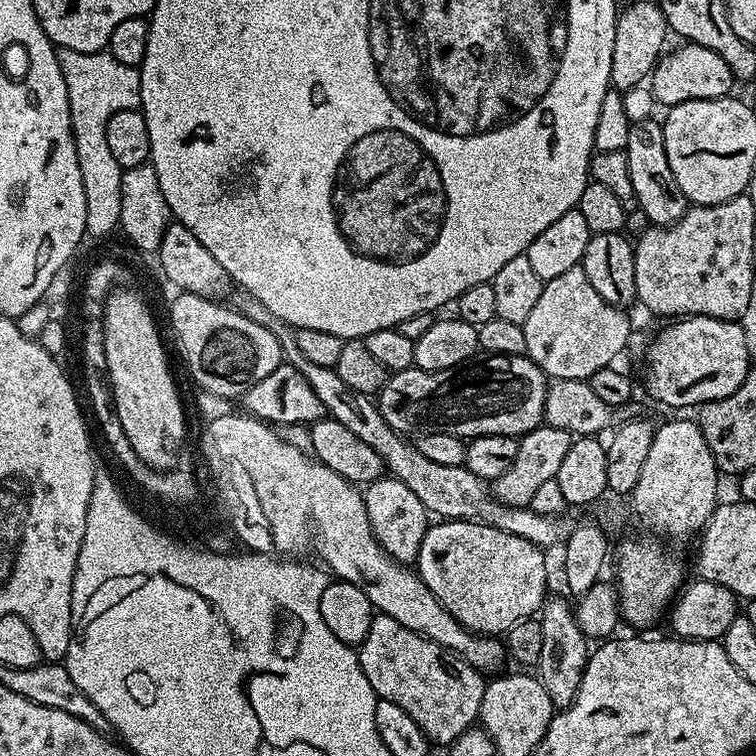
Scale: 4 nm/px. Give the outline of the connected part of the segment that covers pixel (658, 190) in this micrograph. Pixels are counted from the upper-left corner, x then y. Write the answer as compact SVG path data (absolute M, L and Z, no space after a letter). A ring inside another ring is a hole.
M637 119L630 130L630 138L624 147L626 158L630 162L630 183L636 195L635 207L646 212L652 226L663 226L678 222L690 205L686 194L678 187L674 178L674 170L670 170L670 158L666 158L666 138L664 126L659 119Z

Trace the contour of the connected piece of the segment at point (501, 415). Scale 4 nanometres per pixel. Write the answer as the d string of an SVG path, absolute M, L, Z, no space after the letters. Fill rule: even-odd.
M484 354L450 370L423 372L413 366L391 373L380 387L378 403L384 421L401 434L407 433L407 428L429 424L433 432L461 438L486 434L519 438L541 427L548 385L544 371L526 354Z

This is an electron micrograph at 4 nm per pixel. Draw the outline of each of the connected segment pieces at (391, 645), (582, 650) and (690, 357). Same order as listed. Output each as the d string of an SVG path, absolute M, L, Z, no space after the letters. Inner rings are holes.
M379 614L373 615L370 634L366 634L364 641L358 645L358 651L362 670L366 678L370 678L370 686L377 697L386 702L394 702L394 706L402 706L402 710L406 710L406 714L410 714L410 718L418 722L418 726L433 745L451 746L464 731L477 723L486 680L474 666L470 666L455 652L438 646L438 642L414 630L406 630L402 622L394 622L394 618Z
M552 594L545 599L544 605L540 607L538 619L542 626L542 654L538 657L538 662L534 665L535 675L542 682L542 686L546 686L546 694L550 694L550 702L553 709L569 708L574 702L576 691L582 682L582 674L588 665L590 641L588 637L582 634L582 630L578 626L573 605L571 603L567 604L560 596Z
M686 316L677 319L669 328L664 328L652 340L652 345L648 348L648 353L644 356L644 384L648 387L648 392L656 400L661 400L664 404L669 404L672 408L692 408L695 409L706 402L714 402L718 398L726 398L726 394L734 394L734 390L738 390L738 386L742 386L742 382L746 378L750 361L748 361L748 336L744 333L743 323L734 320L719 320L713 316Z

